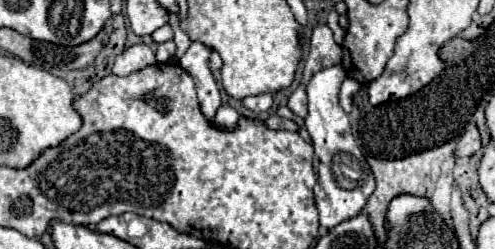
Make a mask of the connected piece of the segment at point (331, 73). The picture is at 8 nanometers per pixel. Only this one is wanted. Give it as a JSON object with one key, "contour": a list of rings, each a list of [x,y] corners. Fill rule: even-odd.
{"contour":[[[331,66],[317,74],[313,74],[311,82],[307,84],[307,96],[309,96],[309,114],[305,118],[305,128],[309,136],[313,138],[315,156],[319,158],[319,188],[323,194],[315,194],[315,204],[319,210],[321,226],[335,228],[337,224],[355,218],[361,214],[365,202],[375,190],[375,178],[373,172],[359,150],[353,134],[347,114],[343,112],[339,104],[339,88],[341,82],[347,78],[343,66]]]}

